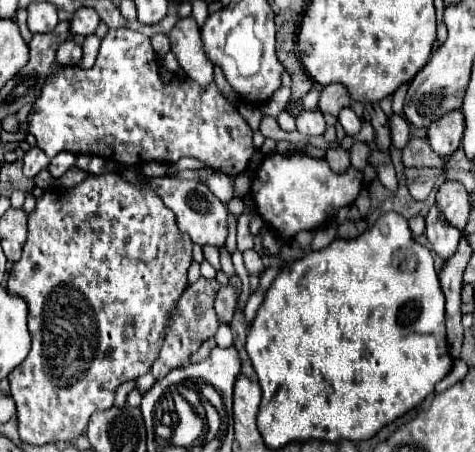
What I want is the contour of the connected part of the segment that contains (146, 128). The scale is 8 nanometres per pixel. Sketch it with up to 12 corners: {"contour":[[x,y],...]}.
{"contour":[[108,31],[54,65],[28,131],[124,165],[232,177],[252,129],[214,83],[164,85],[150,39]]}

